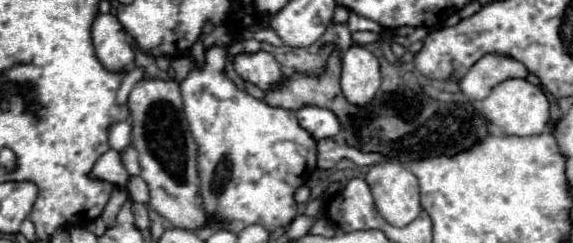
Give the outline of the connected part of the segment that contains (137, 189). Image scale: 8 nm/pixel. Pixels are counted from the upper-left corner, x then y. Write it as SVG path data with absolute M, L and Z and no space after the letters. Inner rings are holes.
M129 177L125 189L127 189L127 193L133 197L133 201L137 201L137 203L147 203L147 197L149 197L149 193L147 193L147 183L145 183L141 177Z

